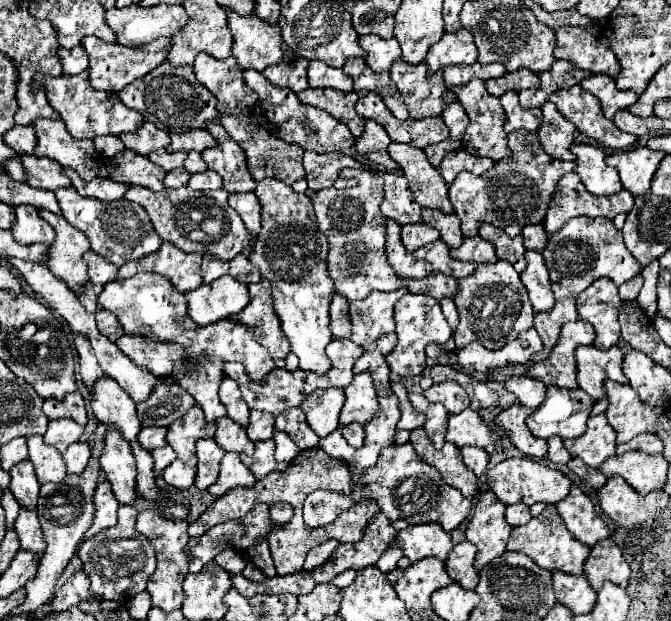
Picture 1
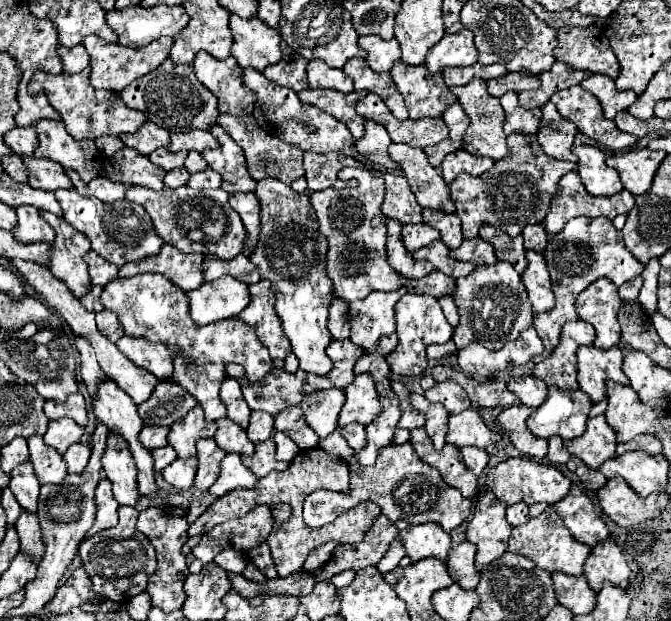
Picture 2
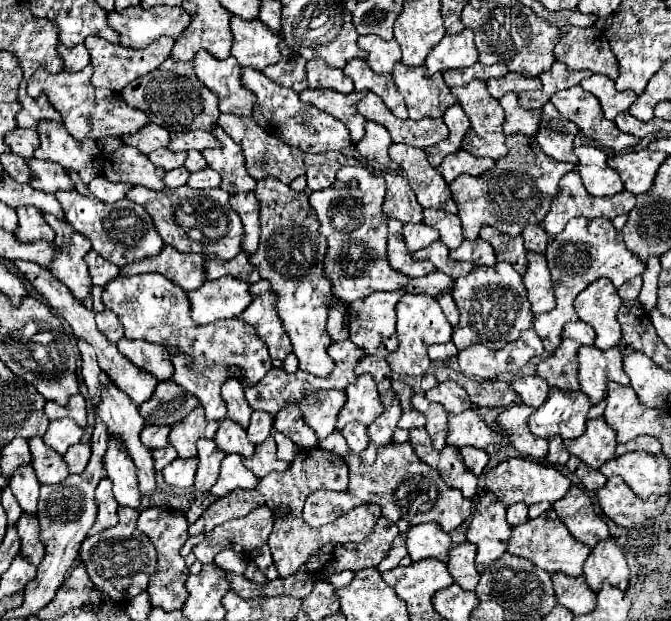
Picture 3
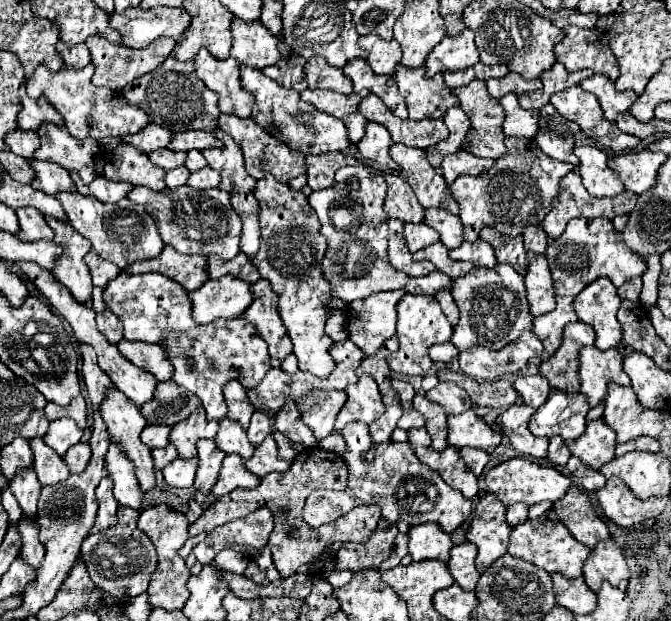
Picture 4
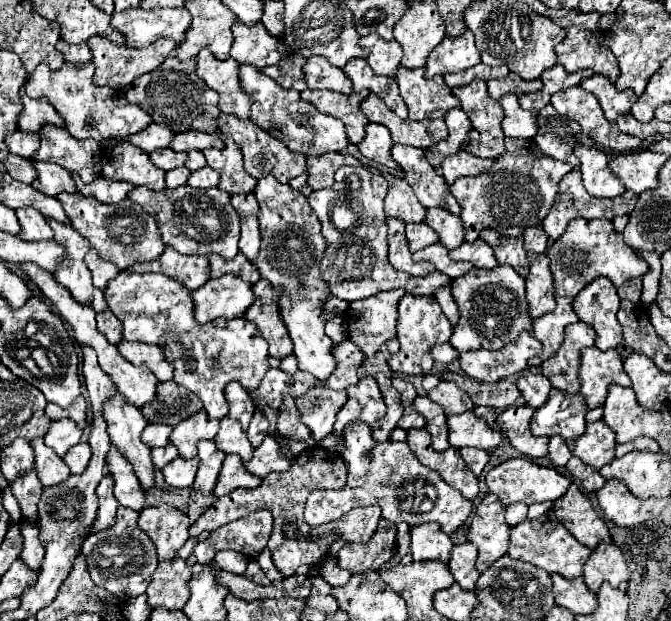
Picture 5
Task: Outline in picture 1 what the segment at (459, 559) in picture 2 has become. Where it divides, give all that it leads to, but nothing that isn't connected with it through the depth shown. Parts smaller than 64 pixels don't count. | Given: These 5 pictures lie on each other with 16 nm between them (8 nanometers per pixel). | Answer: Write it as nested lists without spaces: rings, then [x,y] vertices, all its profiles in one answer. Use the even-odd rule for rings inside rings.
[[[468,540],[456,544],[446,560],[448,576],[458,582],[464,590],[474,590],[478,584],[478,572],[474,570],[474,554],[476,546]]]

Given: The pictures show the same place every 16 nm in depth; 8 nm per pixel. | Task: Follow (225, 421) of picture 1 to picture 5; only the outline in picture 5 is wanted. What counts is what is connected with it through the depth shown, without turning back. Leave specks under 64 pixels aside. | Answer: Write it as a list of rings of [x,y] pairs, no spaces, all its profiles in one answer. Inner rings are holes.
[[[232,418],[220,420],[220,430],[218,430],[214,442],[224,454],[238,454],[242,460],[250,460],[252,458],[254,448],[248,442],[246,432]]]

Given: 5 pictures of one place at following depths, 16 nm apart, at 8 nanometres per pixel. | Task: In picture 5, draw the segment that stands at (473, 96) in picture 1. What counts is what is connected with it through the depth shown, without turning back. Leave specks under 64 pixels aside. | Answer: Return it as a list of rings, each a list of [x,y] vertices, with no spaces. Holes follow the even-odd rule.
[[[472,80],[472,84],[466,84],[466,86],[460,86],[460,88],[454,88],[452,90],[458,100],[460,100],[460,106],[462,110],[468,114],[470,122],[472,122],[472,130],[468,132],[468,138],[464,140],[462,148],[474,156],[480,156],[480,158],[498,158],[506,152],[506,146],[504,146],[504,132],[502,132],[502,118],[504,118],[504,112],[500,108],[500,102],[498,100],[492,100],[492,96],[488,96],[488,90],[486,90],[486,82],[484,80]]]

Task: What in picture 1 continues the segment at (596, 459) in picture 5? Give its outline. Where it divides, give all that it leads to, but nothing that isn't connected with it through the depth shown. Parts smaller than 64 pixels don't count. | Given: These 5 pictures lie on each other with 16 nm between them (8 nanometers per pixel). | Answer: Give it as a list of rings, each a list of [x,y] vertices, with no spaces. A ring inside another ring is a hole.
[[[604,414],[590,416],[588,430],[574,440],[564,440],[564,446],[572,456],[582,458],[590,468],[598,468],[616,452],[614,428],[608,424]]]

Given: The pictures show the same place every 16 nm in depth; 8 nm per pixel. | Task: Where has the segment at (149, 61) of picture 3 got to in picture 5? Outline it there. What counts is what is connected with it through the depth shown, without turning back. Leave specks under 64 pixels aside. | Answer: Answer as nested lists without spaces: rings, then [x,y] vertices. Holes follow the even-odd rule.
[[[90,36],[86,40],[90,52],[92,52],[92,62],[96,66],[96,72],[94,72],[94,78],[92,82],[96,86],[108,86],[108,88],[124,88],[128,86],[134,78],[146,74],[146,72],[152,72],[154,68],[158,68],[166,58],[168,54],[174,50],[176,42],[174,40],[168,40],[168,38],[160,38],[156,42],[152,42],[148,48],[130,48],[130,46],[116,46],[112,44],[110,40],[102,38],[102,36]]]

